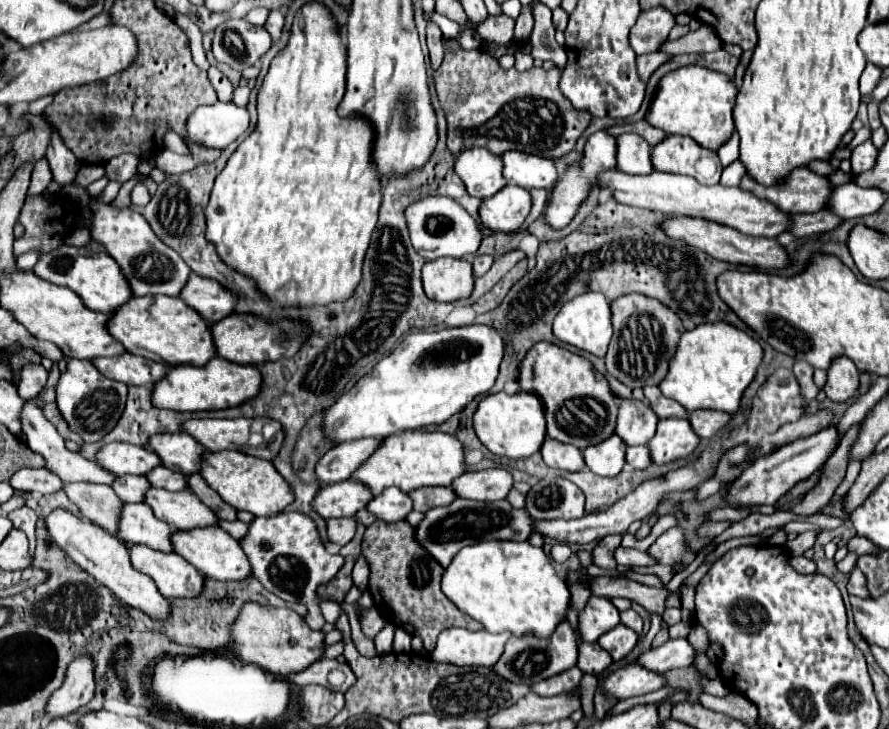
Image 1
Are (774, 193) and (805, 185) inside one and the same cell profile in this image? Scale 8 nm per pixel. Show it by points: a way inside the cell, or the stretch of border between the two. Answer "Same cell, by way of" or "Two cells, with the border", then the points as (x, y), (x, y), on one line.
Same cell, by way of (789, 188)

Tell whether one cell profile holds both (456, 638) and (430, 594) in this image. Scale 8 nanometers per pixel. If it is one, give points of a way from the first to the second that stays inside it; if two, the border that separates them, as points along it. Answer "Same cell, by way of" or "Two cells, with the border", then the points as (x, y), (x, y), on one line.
Two cells, with the border (430, 652), (434, 652), (439, 635), (443, 631), (445, 631), (445, 629), (458, 627), (465, 628), (469, 631), (474, 632), (484, 630)

